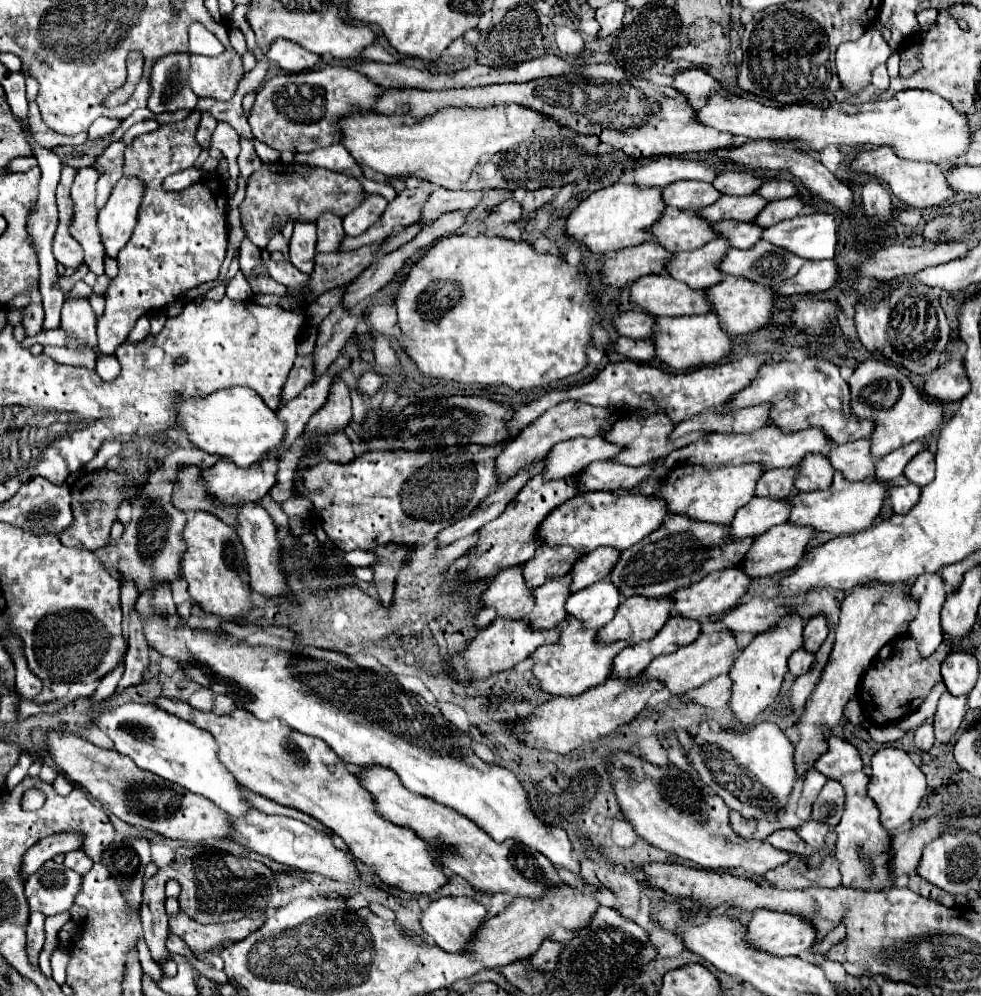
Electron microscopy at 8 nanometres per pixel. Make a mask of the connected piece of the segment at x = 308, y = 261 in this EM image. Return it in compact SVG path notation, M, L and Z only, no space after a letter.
M296 221L294 235L290 241L290 263L302 273L314 269L316 255L317 227L314 221Z

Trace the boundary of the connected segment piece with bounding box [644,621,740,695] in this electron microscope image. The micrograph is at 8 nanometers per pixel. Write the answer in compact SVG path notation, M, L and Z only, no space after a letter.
M716 621L702 625L700 635L694 643L680 647L674 653L656 657L650 663L650 667L644 671L644 675L650 679L660 679L670 693L684 695L690 689L704 685L712 677L716 677L720 673L728 673L728 669L734 663L734 657L738 657L738 653L740 653L740 647L736 643L736 635L730 629L726 629L721 621Z

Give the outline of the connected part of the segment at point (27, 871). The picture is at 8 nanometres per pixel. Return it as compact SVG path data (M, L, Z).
M76 831L50 835L50 837L38 841L38 845L34 845L34 847L30 847L30 849L26 851L24 861L22 861L22 871L24 871L24 875L28 877L28 875L32 875L44 861L52 859L54 855L80 849L82 845L84 845L84 835L82 835L82 833L76 833Z

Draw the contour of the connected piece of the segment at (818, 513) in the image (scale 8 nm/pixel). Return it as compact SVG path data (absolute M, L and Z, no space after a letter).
M834 473L834 485L828 491L812 491L812 493L798 493L792 501L792 513L790 523L796 525L810 525L816 531L828 531L834 535L846 535L864 531L872 525L872 521L878 517L884 499L888 497L888 491L894 487L894 481L846 481L842 473Z

